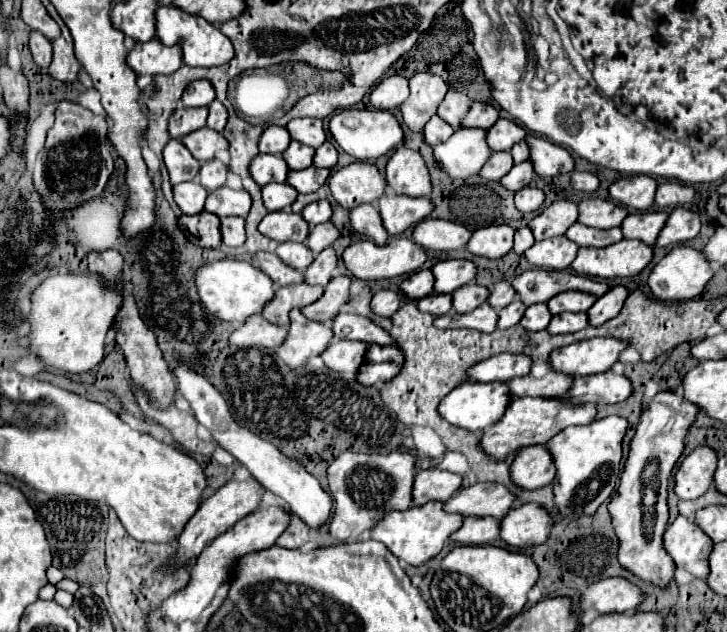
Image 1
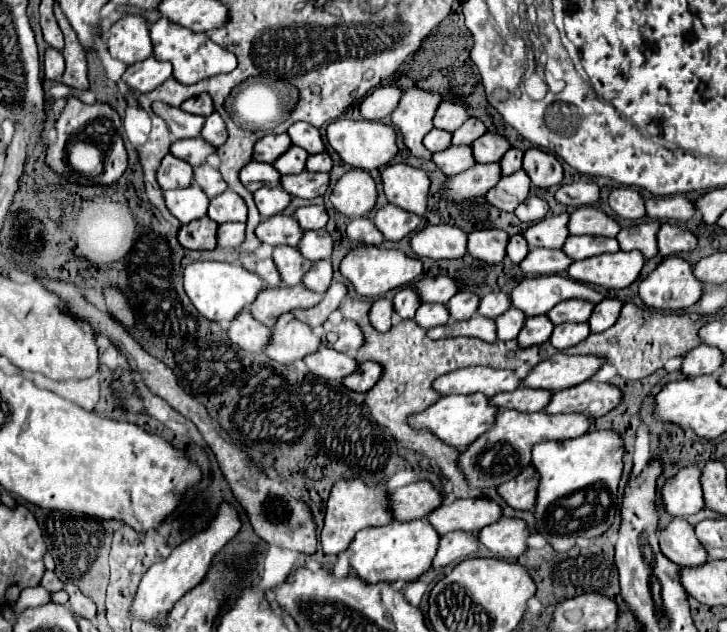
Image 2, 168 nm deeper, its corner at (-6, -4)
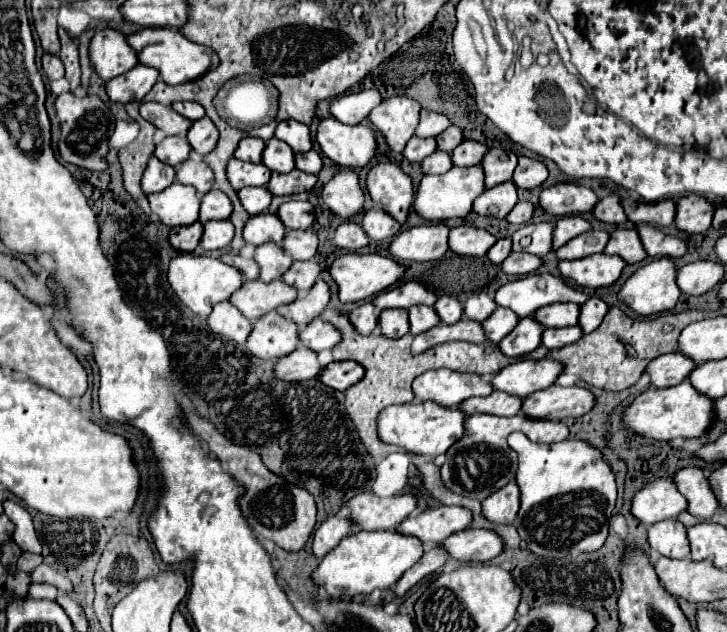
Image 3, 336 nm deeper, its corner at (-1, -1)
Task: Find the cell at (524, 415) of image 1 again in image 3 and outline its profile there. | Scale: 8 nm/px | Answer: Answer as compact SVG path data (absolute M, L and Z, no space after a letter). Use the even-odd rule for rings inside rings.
M472 414L464 420L464 436L452 444L446 452L446 462L442 464L442 482L454 494L484 500L496 490L504 488L516 474L516 452L508 448L506 436L512 432L522 432L528 440L538 444L554 444L568 436L568 428L556 420L532 420L524 414L512 418L490 416L490 414Z

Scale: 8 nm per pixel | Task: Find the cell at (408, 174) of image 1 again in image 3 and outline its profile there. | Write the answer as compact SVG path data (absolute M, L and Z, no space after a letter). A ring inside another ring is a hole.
M378 162L368 172L366 190L378 208L404 224L408 208L414 202L414 188L408 174L392 162Z

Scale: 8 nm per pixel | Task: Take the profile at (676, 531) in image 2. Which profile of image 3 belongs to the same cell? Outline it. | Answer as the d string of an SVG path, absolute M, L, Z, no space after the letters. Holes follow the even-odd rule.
M670 518L660 520L648 528L648 544L662 556L668 558L688 558L690 542L686 538L686 528L682 522Z

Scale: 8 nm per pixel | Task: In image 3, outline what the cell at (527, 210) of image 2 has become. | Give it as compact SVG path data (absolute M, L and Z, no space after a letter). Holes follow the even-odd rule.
M518 202L514 210L506 216L506 220L510 224L526 224L532 218L532 214L534 214L534 206L530 202Z

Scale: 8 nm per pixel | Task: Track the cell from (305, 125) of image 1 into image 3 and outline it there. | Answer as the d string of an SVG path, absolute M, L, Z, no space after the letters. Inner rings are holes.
M286 120L280 122L276 126L274 136L278 140L284 140L294 152L308 152L312 150L312 142L310 142L310 130L306 124L300 124L296 120Z

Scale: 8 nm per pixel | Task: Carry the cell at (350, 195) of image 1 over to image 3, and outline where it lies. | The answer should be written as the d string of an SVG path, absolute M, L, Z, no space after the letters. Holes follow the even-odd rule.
M352 170L338 172L324 188L322 200L330 208L330 212L338 218L350 218L362 210L364 192L358 184L358 176Z

